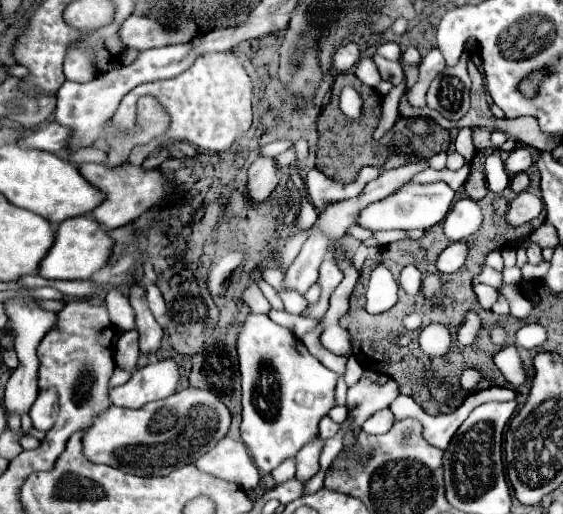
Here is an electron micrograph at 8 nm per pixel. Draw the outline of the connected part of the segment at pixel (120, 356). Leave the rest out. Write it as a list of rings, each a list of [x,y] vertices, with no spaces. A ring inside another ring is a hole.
[[[136,329],[126,331],[126,333],[118,339],[118,343],[116,343],[116,347],[114,347],[114,361],[116,361],[120,367],[124,367],[124,369],[134,371],[134,369],[136,369],[138,355],[140,355],[140,351],[138,351],[138,331],[136,331]]]

